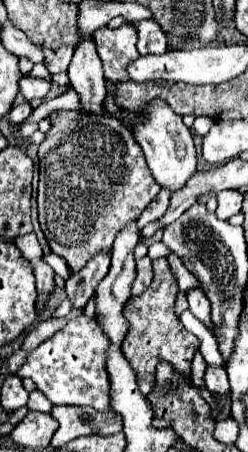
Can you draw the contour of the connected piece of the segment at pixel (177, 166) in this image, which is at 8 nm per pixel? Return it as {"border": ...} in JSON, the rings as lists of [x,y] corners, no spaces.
{"border":[[[107,96],[105,104],[107,104],[107,114],[109,116],[119,118],[121,122],[125,122],[133,128],[135,140],[143,148],[149,170],[151,170],[153,178],[161,184],[161,188],[165,188],[169,192],[181,190],[187,184],[187,180],[197,172],[193,136],[191,136],[191,130],[181,122],[181,116],[175,116],[175,112],[165,102],[151,102],[151,106],[145,106],[143,112],[141,112],[145,116],[145,120],[137,124],[137,122],[127,122],[127,120],[121,118],[121,108],[115,106],[113,96]]]}

